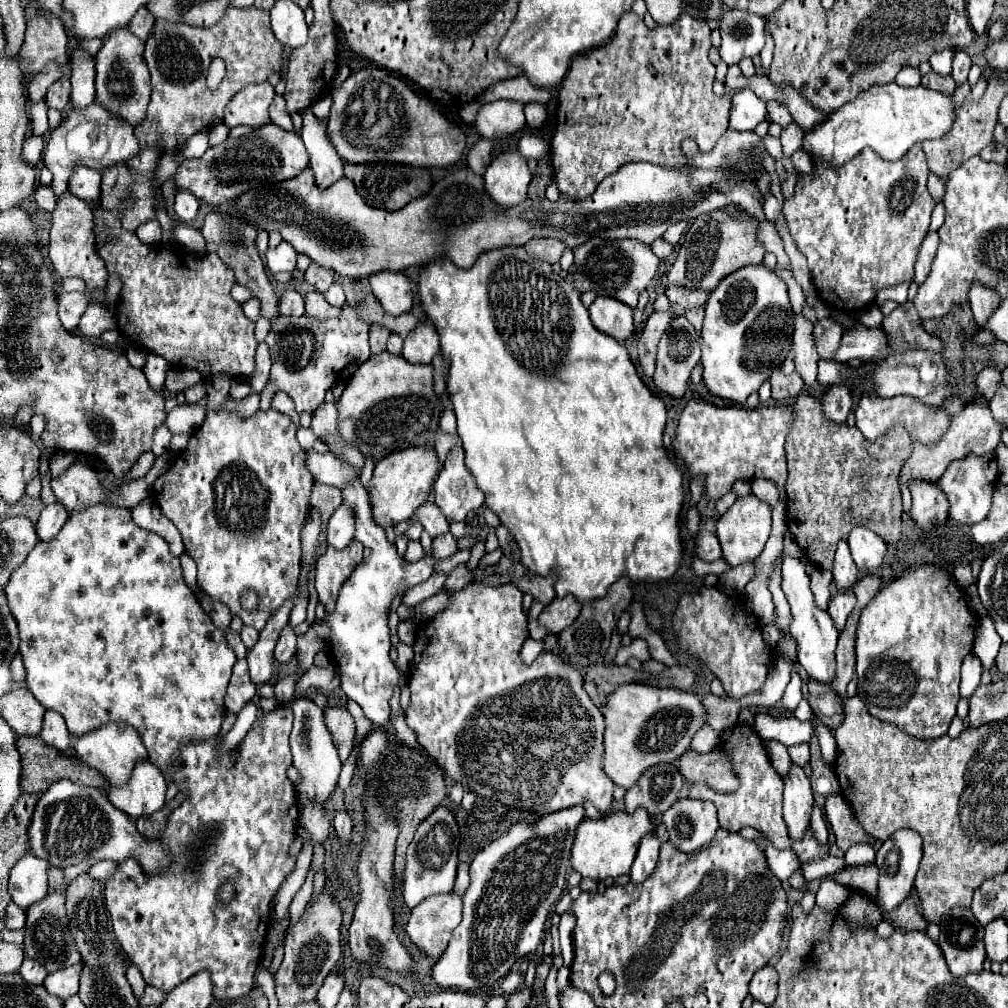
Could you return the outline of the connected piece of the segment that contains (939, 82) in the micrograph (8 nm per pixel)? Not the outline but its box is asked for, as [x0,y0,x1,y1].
[921,71,957,95]

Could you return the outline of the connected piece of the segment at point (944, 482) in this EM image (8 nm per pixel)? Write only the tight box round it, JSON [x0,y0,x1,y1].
[939,453,997,525]

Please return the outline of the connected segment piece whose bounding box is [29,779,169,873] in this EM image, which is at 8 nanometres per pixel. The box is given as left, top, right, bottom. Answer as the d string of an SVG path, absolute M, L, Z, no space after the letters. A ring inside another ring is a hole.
M67 779L53 783L45 791L45 795L41 795L41 799L37 801L37 807L35 807L35 813L31 819L31 827L29 827L29 839L31 839L31 853L49 861L51 867L59 867L59 869L69 867L69 865L79 865L83 861L95 861L95 863L117 861L117 863L121 863L123 859L127 859L131 855L139 859L141 867L147 873L155 873L169 863L169 857L167 857L167 851L163 849L163 845L157 841L145 841L137 833L135 823L129 817L125 817L125 813L121 813L117 807L113 807L103 791L93 789L93 787L83 787L83 785L71 783Z

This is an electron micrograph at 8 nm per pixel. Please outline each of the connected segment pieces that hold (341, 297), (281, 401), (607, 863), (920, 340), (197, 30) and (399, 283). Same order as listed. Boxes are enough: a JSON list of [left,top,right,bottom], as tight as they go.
[[325,283,345,307],[271,392,300,427],[571,807,655,881],[881,301,941,351],[135,9,283,151],[369,273,413,315]]

